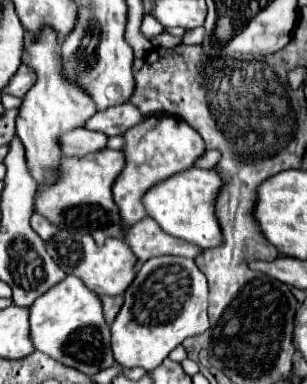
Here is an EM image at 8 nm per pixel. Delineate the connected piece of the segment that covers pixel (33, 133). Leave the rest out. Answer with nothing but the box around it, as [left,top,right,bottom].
[17,27,95,187]

